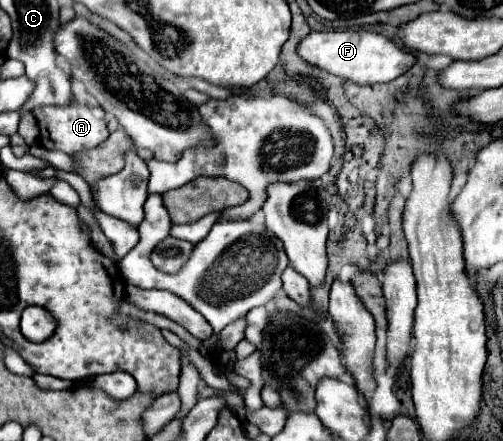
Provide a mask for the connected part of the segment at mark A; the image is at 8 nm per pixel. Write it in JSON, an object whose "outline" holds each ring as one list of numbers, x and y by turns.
{"outline":[[74,101,68,107,44,105,44,107,34,109,32,113,34,113,34,117,38,121,38,127,40,127,40,141,44,141,44,143,50,141,48,145,44,145,46,149,64,151,68,155,74,155,78,151,98,147,108,137,106,117,104,117,104,111,100,107,90,107,90,105,82,105,82,103]]}

